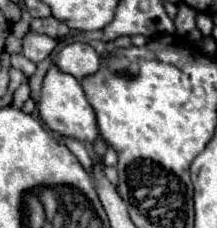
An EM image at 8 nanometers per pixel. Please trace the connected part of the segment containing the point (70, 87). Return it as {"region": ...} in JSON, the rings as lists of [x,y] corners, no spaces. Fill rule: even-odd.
{"region":[[[52,65],[44,77],[42,83],[42,95],[38,101],[38,111],[42,121],[56,133],[60,135],[68,135],[68,137],[76,137],[80,141],[88,141],[94,143],[98,137],[98,127],[96,127],[96,117],[94,117],[94,109],[90,107],[90,103],[86,101],[84,89],[80,87],[80,81],[72,75],[62,73],[56,65]]]}

